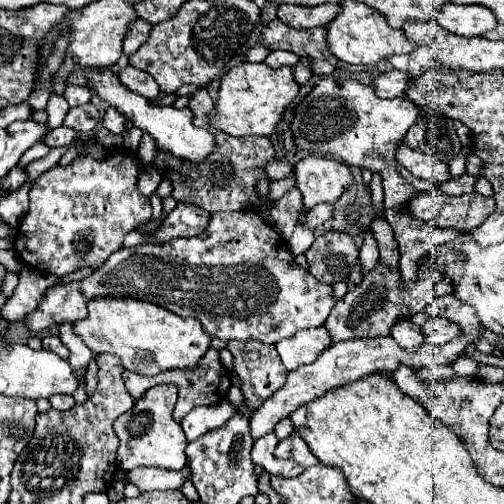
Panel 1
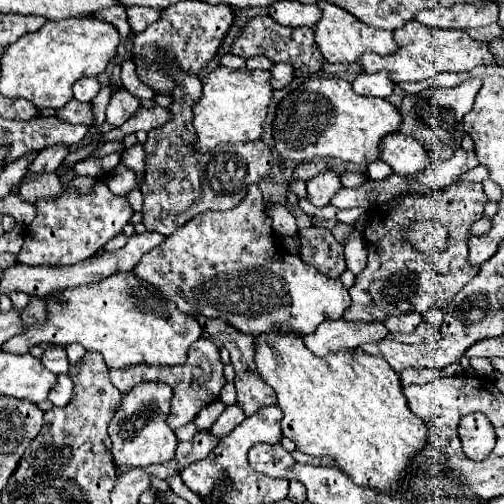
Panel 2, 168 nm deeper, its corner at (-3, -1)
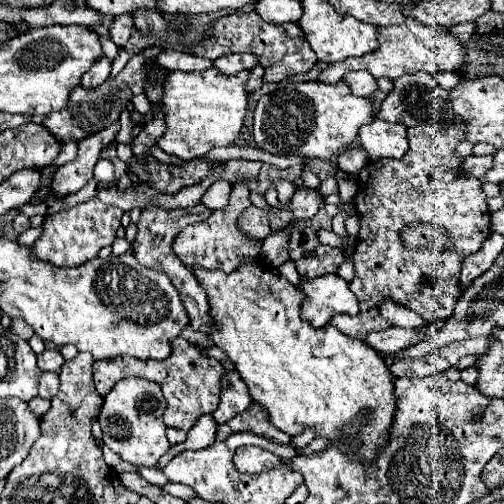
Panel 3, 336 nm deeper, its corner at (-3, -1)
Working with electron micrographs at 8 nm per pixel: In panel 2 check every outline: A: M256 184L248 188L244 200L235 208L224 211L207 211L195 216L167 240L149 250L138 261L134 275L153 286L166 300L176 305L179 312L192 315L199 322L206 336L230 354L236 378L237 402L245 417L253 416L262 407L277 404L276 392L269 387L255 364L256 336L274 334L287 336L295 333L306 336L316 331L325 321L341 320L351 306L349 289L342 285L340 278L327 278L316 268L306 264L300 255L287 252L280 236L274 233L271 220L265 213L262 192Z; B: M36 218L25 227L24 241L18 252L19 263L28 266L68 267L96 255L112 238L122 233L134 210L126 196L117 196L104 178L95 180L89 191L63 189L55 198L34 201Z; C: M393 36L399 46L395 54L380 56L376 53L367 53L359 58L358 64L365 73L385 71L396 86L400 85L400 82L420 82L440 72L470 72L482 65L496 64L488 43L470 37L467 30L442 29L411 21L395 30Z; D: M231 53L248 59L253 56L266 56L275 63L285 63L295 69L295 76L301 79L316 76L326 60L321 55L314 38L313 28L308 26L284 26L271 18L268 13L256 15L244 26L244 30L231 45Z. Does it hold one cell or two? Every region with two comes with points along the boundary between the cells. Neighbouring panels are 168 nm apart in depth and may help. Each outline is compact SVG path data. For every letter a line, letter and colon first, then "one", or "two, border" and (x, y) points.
A: two, border (195, 317), (200, 314), (209, 319), (219, 318), (243, 333), (255, 336)
B: one
C: one
D: one

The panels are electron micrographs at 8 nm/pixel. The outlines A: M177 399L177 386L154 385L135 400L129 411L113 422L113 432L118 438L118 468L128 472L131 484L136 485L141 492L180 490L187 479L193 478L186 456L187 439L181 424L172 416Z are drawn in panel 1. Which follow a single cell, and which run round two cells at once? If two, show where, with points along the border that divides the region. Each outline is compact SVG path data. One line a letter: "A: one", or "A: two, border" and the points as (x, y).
A: two, border (188, 464), (177, 469), (137, 466), (128, 472)

